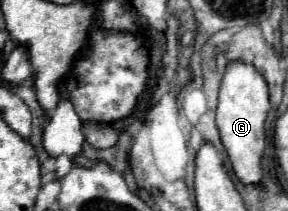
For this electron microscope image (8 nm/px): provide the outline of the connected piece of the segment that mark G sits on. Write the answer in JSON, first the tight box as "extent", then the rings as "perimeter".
{"extent":[216,60,270,182],"perimeter":[[[232,60],[226,64],[220,92],[218,92],[218,110],[216,110],[216,126],[220,130],[222,144],[228,152],[232,168],[242,182],[256,182],[262,174],[262,152],[266,146],[264,138],[264,122],[270,110],[268,100],[268,84],[264,76],[246,62]]]}

